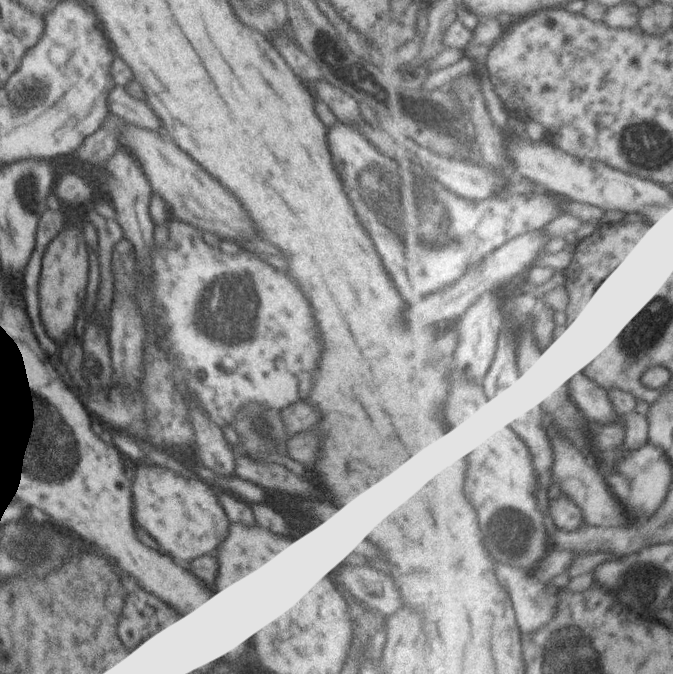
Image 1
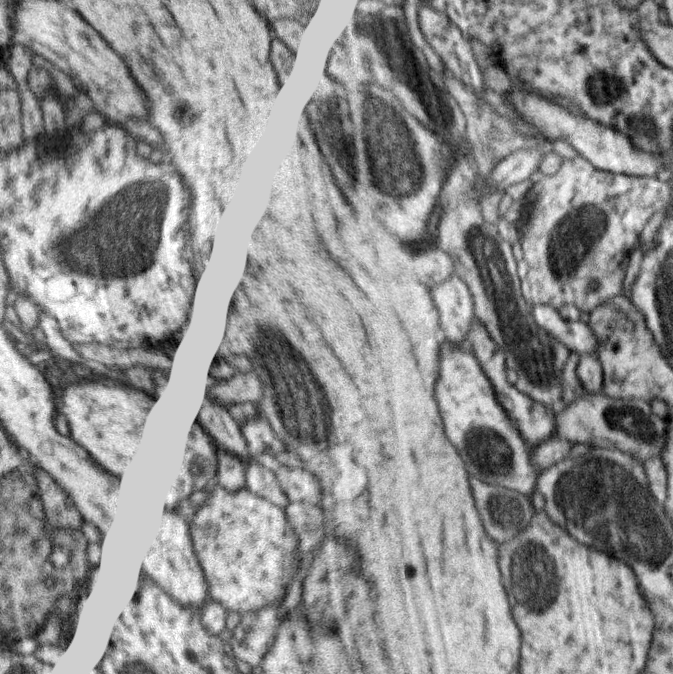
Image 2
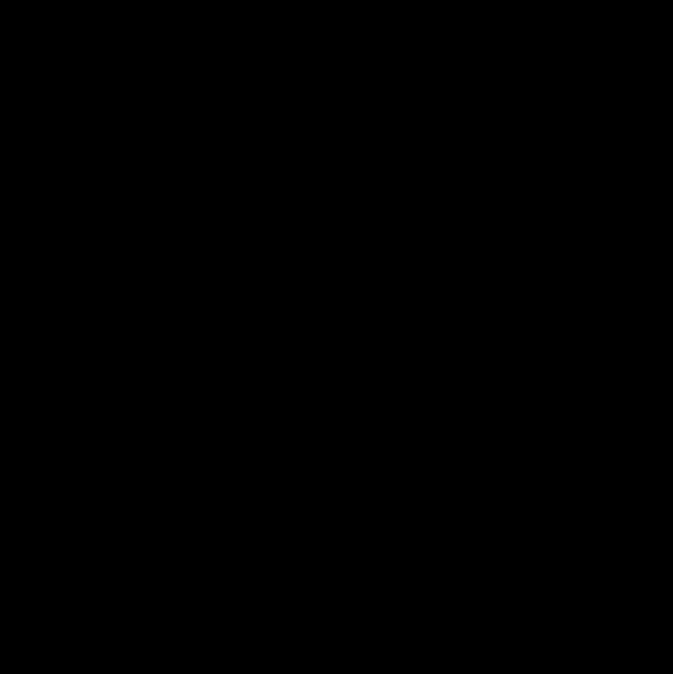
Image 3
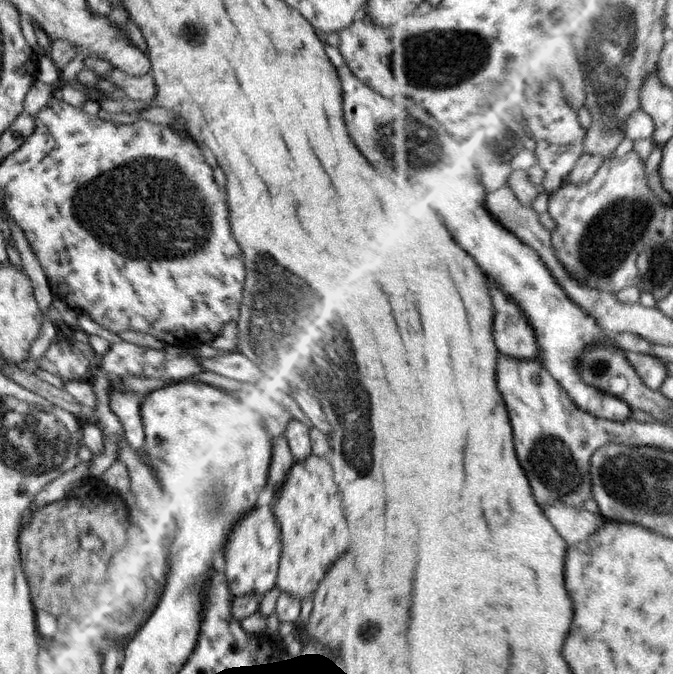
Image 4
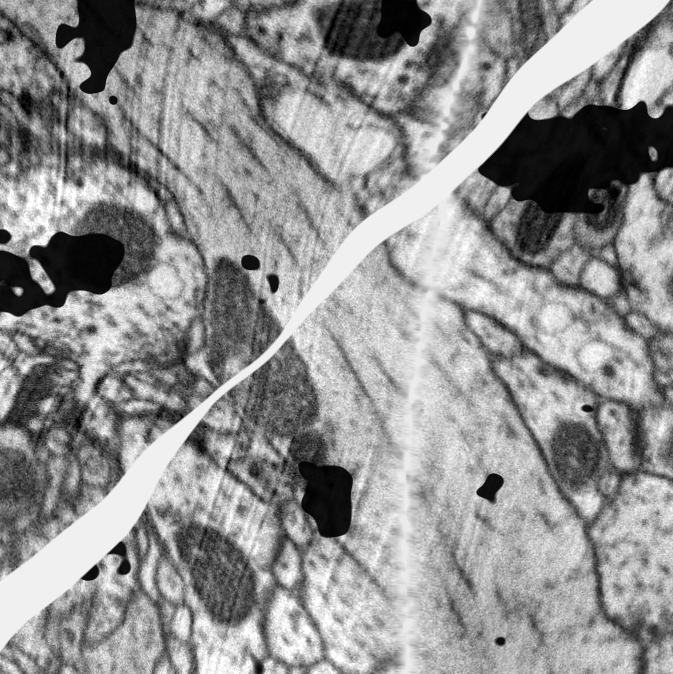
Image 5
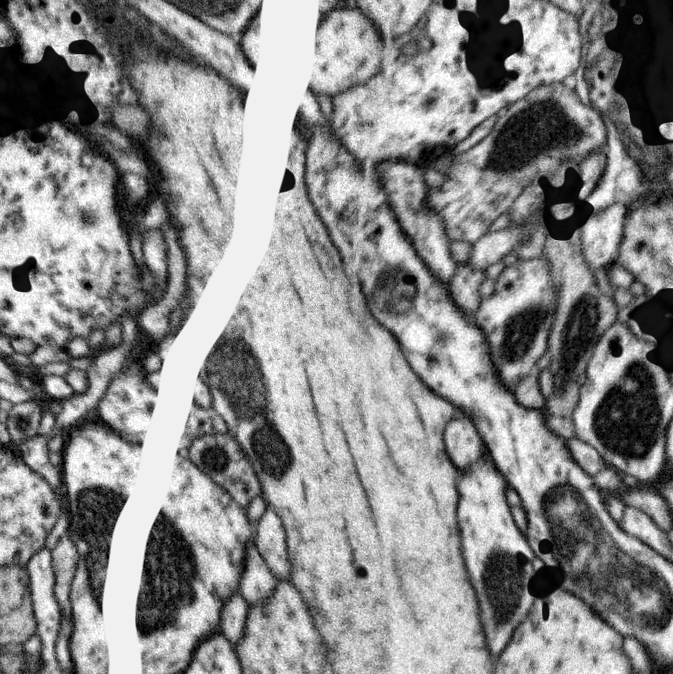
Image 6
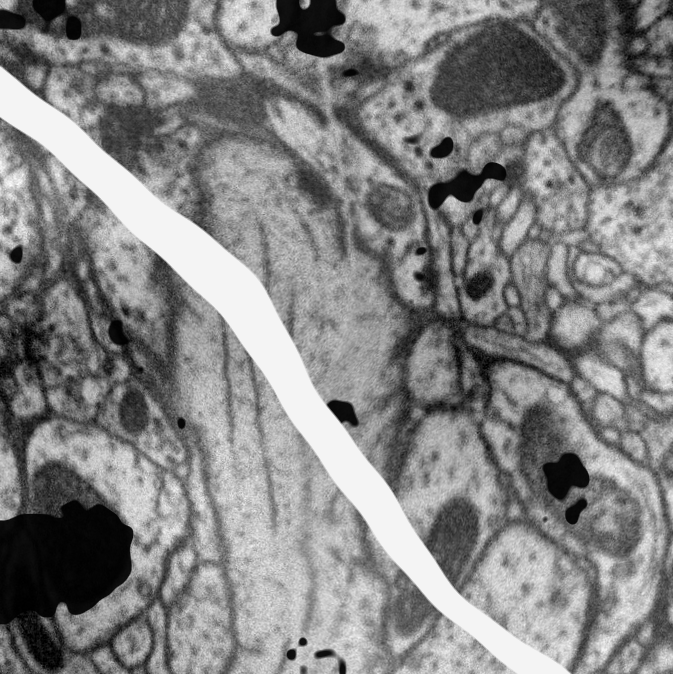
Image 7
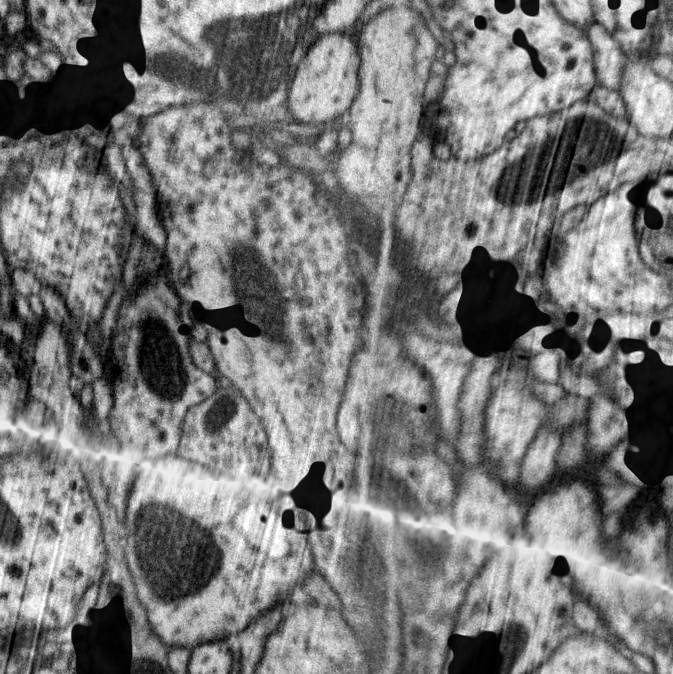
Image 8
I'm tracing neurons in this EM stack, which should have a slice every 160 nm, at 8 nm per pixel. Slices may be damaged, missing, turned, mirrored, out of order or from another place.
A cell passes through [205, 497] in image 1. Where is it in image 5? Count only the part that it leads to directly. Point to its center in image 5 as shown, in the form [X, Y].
[222, 539]

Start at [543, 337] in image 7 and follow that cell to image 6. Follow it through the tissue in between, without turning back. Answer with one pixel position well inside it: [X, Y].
[583, 316]

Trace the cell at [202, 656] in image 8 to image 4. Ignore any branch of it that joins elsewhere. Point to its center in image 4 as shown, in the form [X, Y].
[252, 554]

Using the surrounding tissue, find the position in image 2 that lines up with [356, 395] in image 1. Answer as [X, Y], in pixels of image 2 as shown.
[320, 318]

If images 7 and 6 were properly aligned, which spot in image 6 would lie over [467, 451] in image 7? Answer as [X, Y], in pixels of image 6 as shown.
[502, 544]

